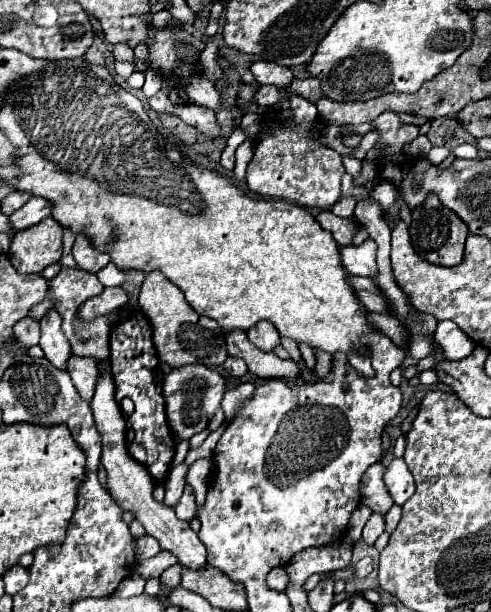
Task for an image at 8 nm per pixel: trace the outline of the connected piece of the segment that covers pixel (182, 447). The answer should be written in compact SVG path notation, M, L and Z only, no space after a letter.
M181 440L176 447L176 453L174 454L174 459L172 460L172 463L170 464L170 471L176 467L176 465L179 465L182 463L189 451L189 443L188 440Z

